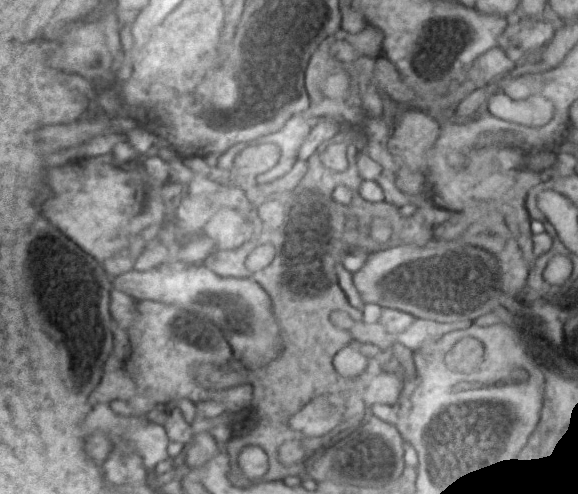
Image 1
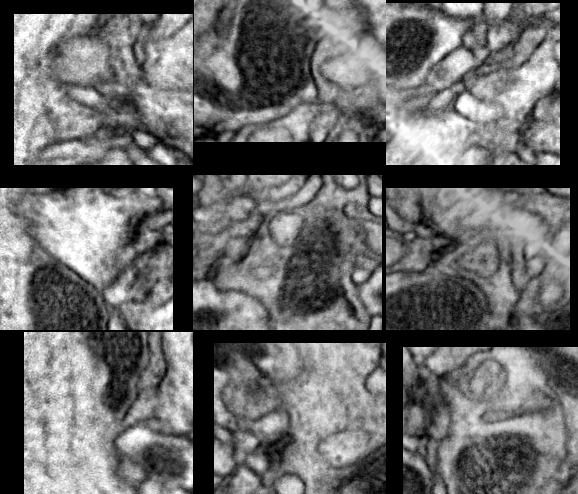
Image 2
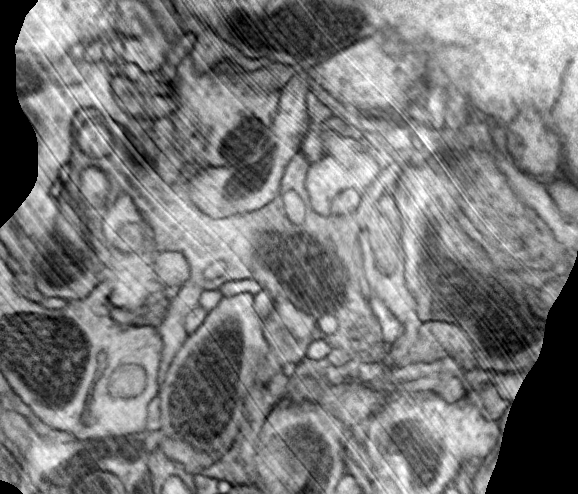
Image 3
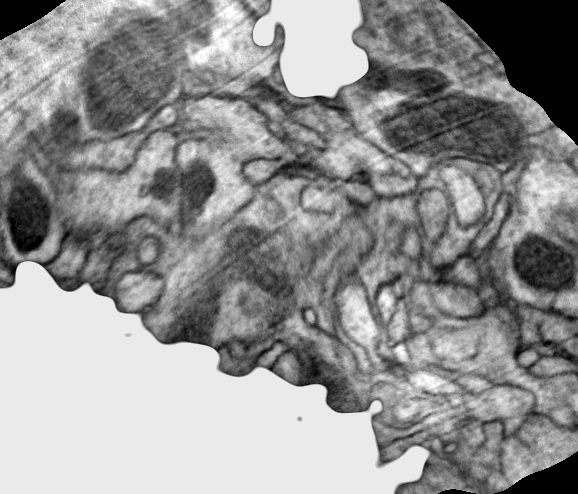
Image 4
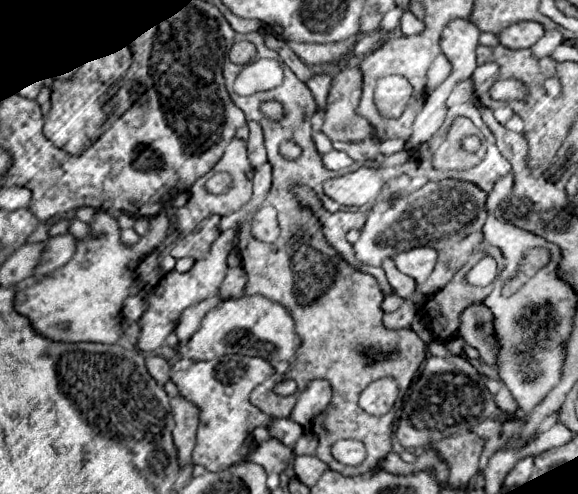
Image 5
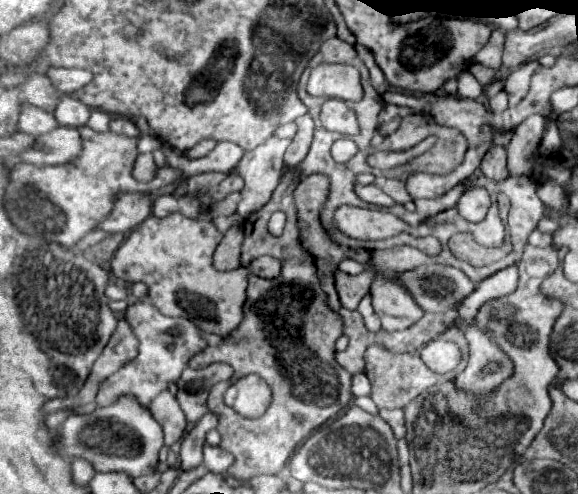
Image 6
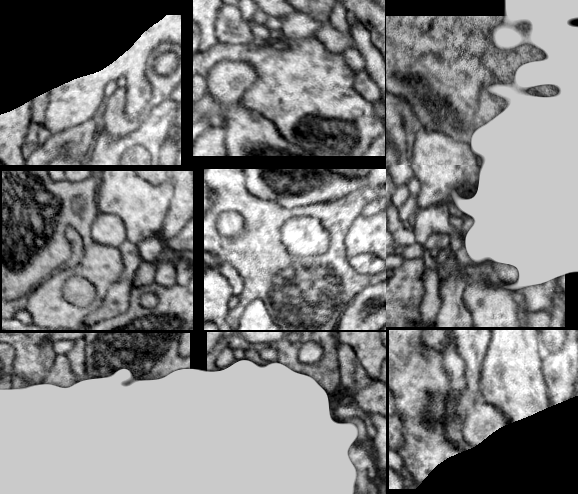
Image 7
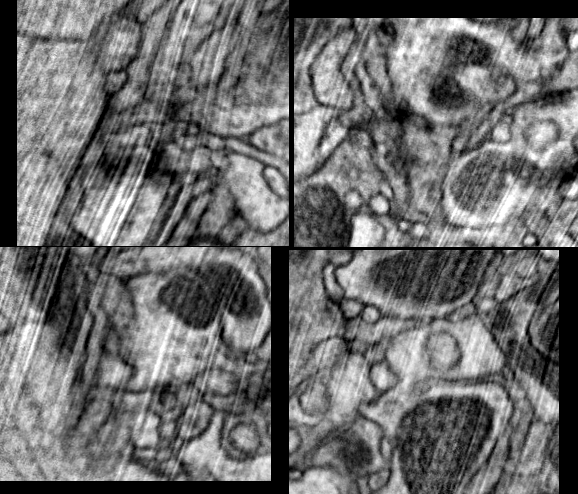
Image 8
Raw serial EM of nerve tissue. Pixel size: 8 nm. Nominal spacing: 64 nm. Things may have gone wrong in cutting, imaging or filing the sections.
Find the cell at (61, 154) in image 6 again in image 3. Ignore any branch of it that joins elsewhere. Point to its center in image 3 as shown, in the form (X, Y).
(432, 106)

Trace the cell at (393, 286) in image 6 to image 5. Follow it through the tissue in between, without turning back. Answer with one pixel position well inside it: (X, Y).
(419, 264)

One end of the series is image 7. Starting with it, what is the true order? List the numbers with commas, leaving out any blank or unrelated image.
7, 8, 3, 1, 2, 5, 4, 6

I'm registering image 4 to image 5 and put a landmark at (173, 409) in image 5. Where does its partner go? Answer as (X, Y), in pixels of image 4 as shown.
(124, 138)

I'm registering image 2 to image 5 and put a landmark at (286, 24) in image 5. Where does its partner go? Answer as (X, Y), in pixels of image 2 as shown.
(376, 23)

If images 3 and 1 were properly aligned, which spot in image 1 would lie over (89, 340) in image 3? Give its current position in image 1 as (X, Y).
(439, 407)

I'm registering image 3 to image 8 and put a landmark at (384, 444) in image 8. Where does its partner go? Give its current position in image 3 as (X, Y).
(60, 304)

